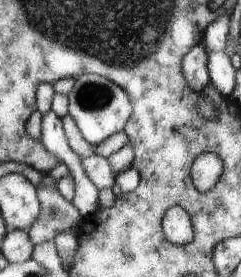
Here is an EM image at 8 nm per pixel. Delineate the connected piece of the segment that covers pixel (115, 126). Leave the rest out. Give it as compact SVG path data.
M87 74L75 79L74 86L67 95L69 115L76 121L82 136L93 145L123 131L133 115L134 106L128 92L100 75Z

